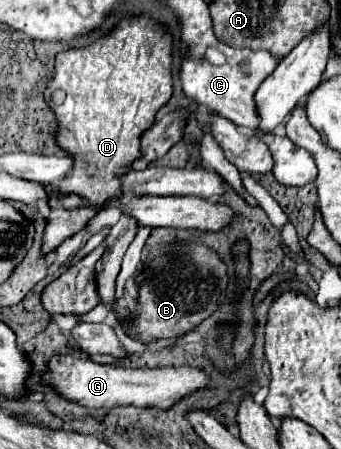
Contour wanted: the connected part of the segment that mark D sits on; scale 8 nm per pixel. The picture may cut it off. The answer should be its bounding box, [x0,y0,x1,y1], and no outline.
[43,17,171,253]

